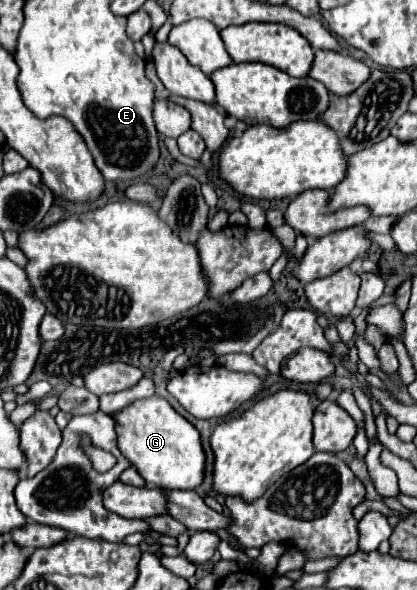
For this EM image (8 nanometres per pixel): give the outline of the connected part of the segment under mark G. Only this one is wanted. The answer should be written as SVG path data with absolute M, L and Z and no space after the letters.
M151 396L131 402L115 416L117 448L137 468L137 472L157 488L193 490L203 480L205 454L201 448L199 432L171 404L161 396Z

